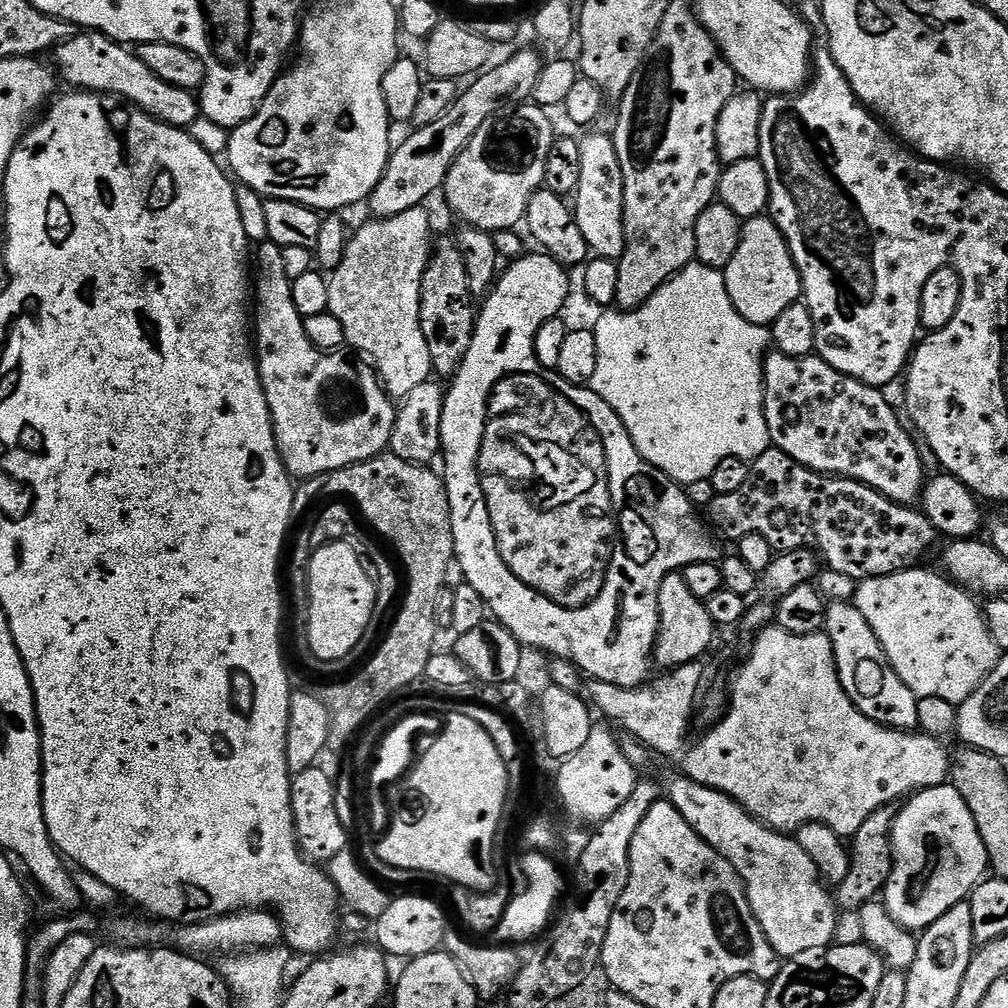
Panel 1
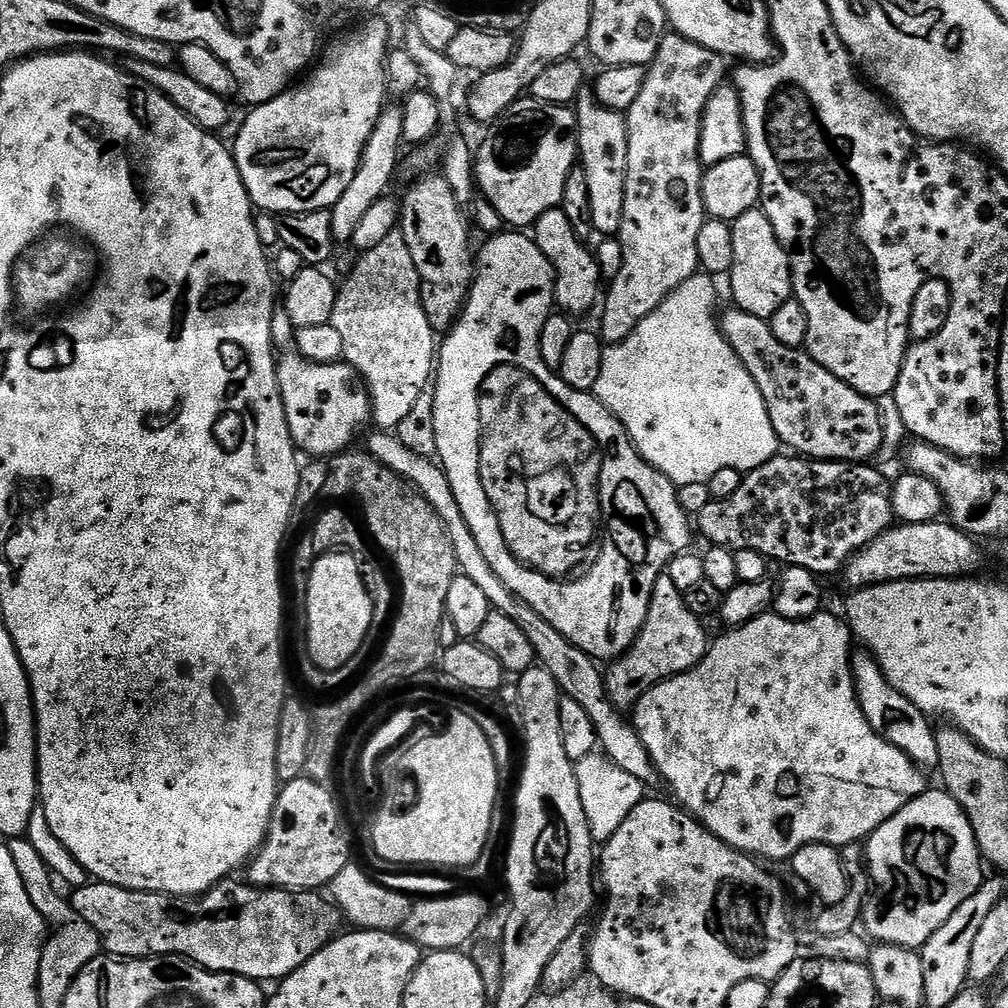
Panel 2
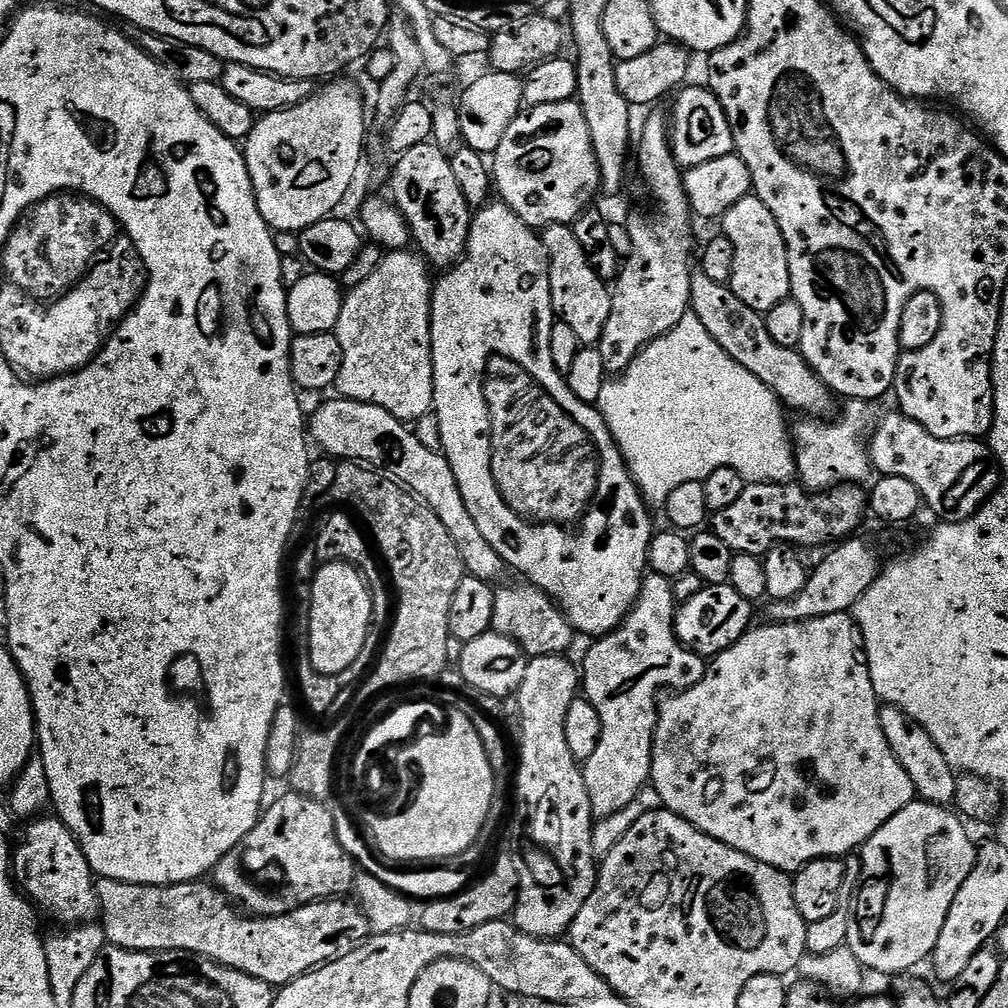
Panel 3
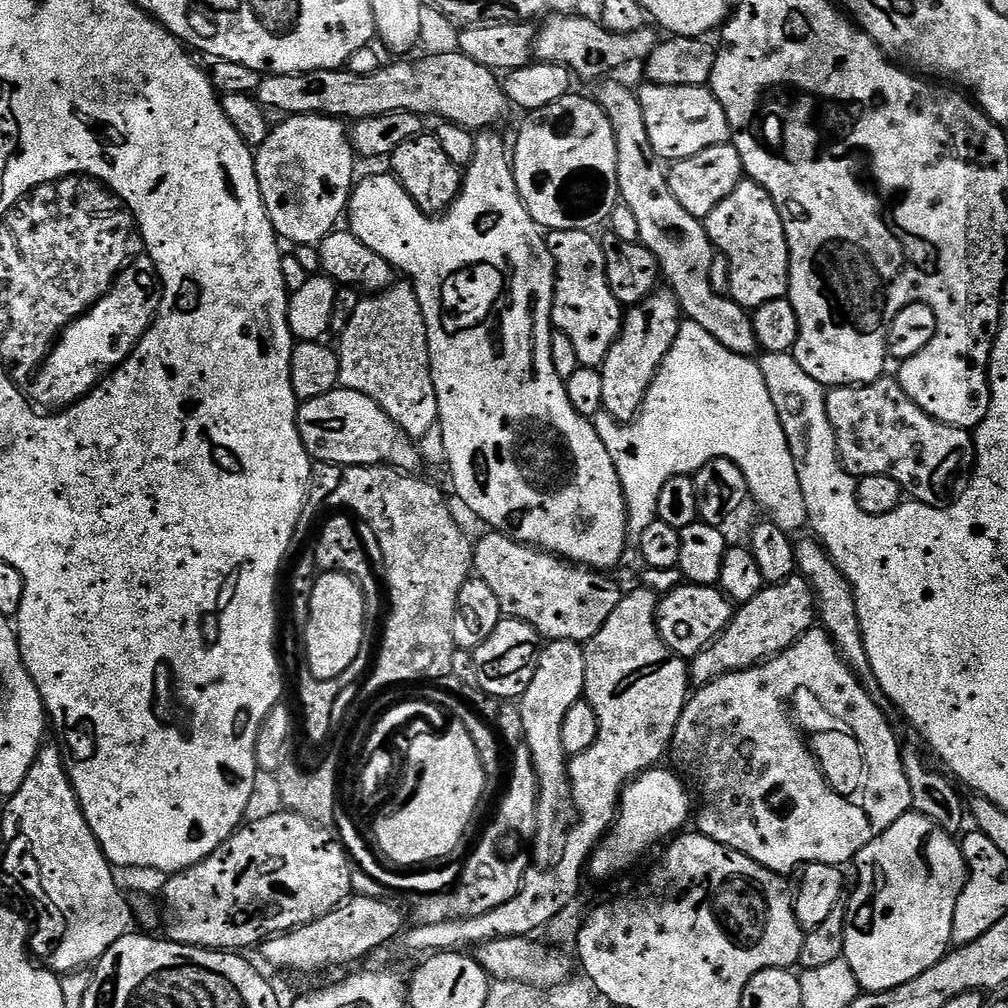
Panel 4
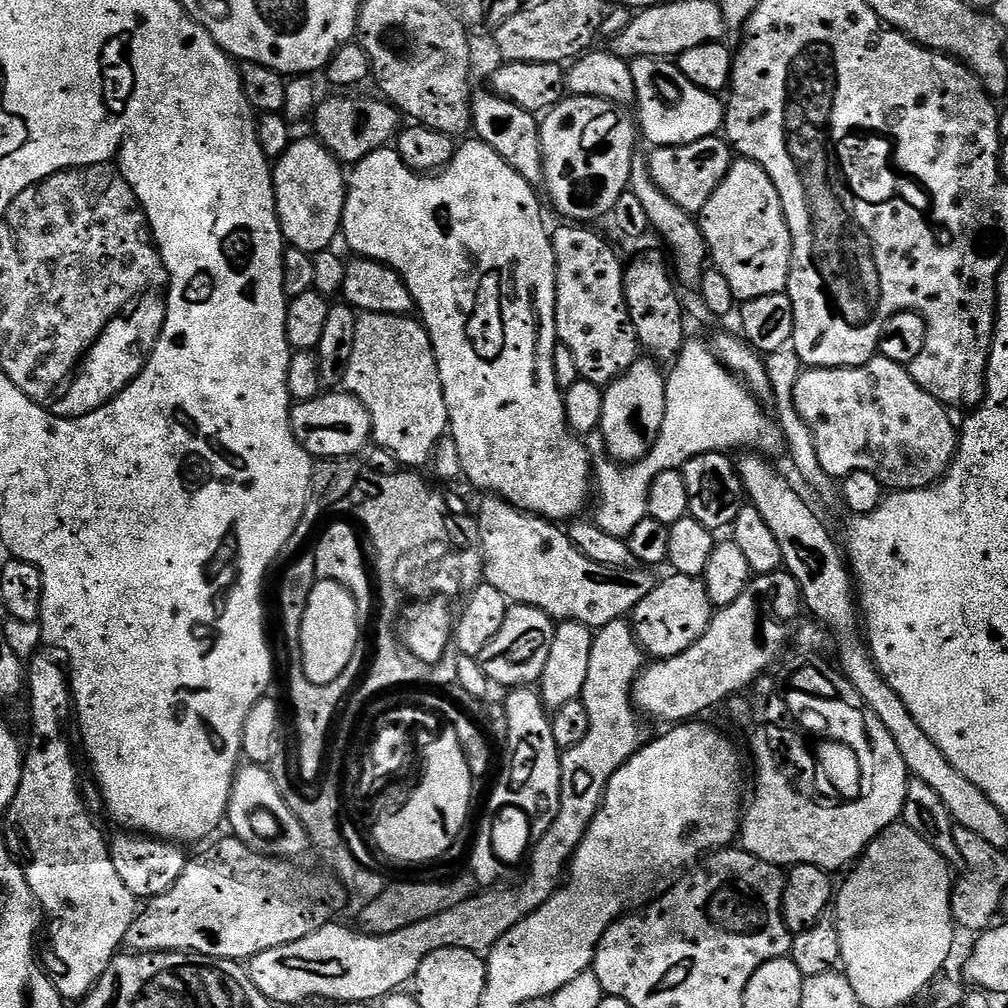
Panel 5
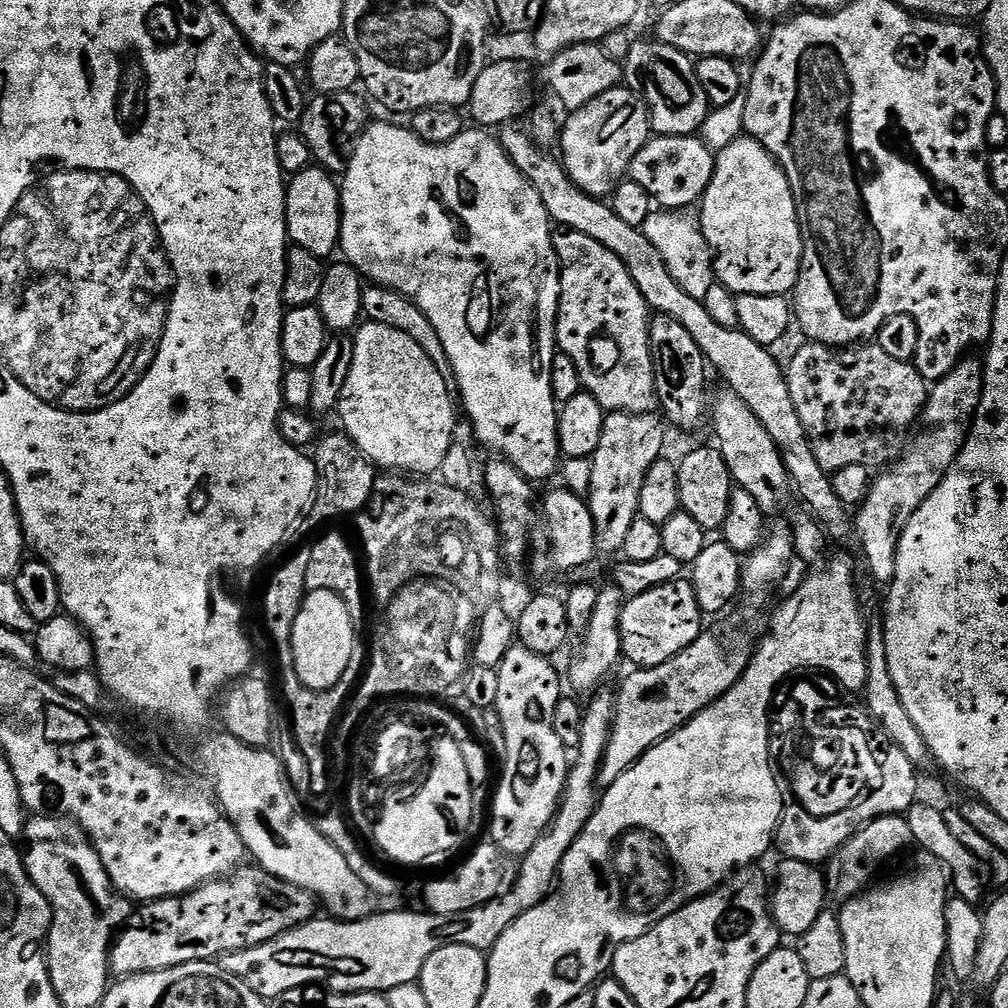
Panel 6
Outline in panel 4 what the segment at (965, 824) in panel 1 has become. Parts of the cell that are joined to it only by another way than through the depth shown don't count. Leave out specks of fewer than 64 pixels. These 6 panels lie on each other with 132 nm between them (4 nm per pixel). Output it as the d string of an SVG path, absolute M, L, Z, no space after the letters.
M910 810L857 854L854 867L857 868L856 889L853 892L851 889L844 913L844 959L865 993L885 992L918 978L918 974L930 970L930 966L948 955L954 906L958 906L958 898L968 880L968 861L953 833L942 830L920 812Z

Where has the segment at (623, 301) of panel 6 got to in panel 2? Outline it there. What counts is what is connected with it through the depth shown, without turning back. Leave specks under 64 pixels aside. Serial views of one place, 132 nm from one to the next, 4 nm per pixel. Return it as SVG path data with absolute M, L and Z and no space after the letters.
M563 207L551 208L546 214L542 214L542 218L536 220L534 239L542 254L546 254L552 264L555 307L572 318L590 311L595 304L597 307L598 297L602 292L600 267L596 264L595 255L589 249L588 252L584 249L585 241L576 235L574 226L570 226L570 218L566 218Z

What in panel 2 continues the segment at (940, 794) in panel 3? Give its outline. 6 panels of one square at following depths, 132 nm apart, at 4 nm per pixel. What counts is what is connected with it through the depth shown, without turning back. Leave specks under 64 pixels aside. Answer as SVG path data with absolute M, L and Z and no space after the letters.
M867 650L853 651L850 659L852 662L852 680L856 684L856 697L860 703L862 714L866 722L890 746L902 750L902 754L909 756L913 764L921 769L935 769L939 762L938 744L935 742L936 733L930 723L929 717L921 708L916 708L910 698L906 698L890 681L884 677L880 663L875 656Z

